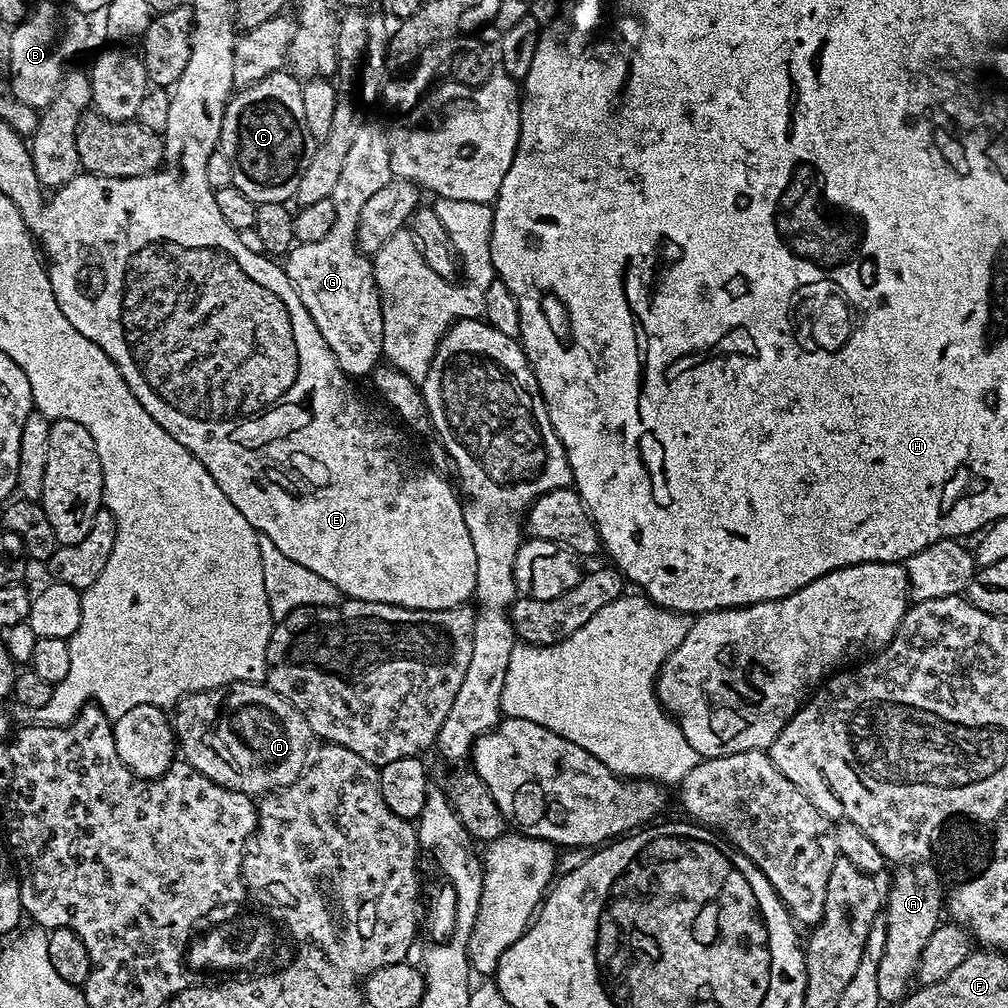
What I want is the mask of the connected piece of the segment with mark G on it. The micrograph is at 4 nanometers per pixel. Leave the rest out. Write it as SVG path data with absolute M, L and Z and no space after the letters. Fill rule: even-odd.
M372 122L358 130L356 141L342 166L342 175L334 185L334 226L319 242L296 244L282 260L284 273L290 278L302 306L314 318L314 326L326 338L338 366L353 378L371 377L384 355L382 306L376 285L374 264L356 244L358 214L362 205L394 177L390 170L389 133L375 128Z

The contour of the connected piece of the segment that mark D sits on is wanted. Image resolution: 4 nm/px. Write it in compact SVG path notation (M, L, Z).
M236 680L232 684L226 684L223 688L209 688L206 692L192 692L190 695L182 697L174 705L174 731L178 752L182 757L183 763L194 766L194 770L198 770L198 774L206 774L206 778L210 778L210 782L214 782L218 786L226 786L235 792L245 792L253 798L260 798L265 794L278 792L280 789L293 784L304 772L304 769L308 767L310 763L308 747L314 743L314 737L310 726L306 722L306 718L302 718L302 714L298 714L298 710L294 710L294 706L290 706L290 702L286 702L286 698L282 698L282 694L278 694L273 688L269 688L267 683L251 684L241 680Z

